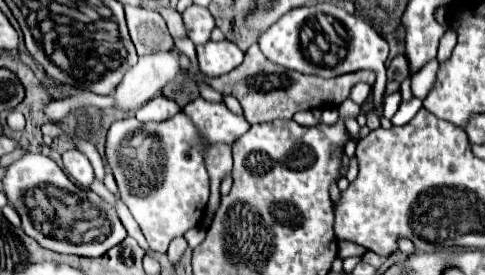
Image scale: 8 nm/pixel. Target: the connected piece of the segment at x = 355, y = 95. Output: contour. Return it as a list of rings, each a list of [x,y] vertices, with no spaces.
[[[360,82],[360,84],[356,84],[356,86],[350,90],[350,96],[348,96],[348,98],[350,98],[352,102],[356,102],[356,104],[362,104],[368,94],[370,94],[370,86],[366,86],[366,84]]]

